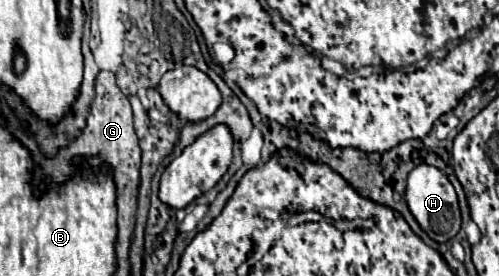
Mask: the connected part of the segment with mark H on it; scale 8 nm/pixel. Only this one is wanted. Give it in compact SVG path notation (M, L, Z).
M417 165L407 179L407 189L405 189L405 201L409 205L409 211L413 213L415 221L421 225L421 229L437 243L447 243L451 241L459 229L461 229L461 213L459 213L459 203L457 203L457 193L453 185L449 183L447 175L439 171L433 165Z

